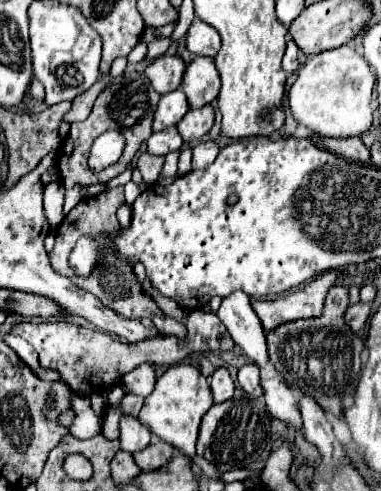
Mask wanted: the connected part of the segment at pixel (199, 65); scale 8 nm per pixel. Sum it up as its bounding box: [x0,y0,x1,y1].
[181,57,221,109]

